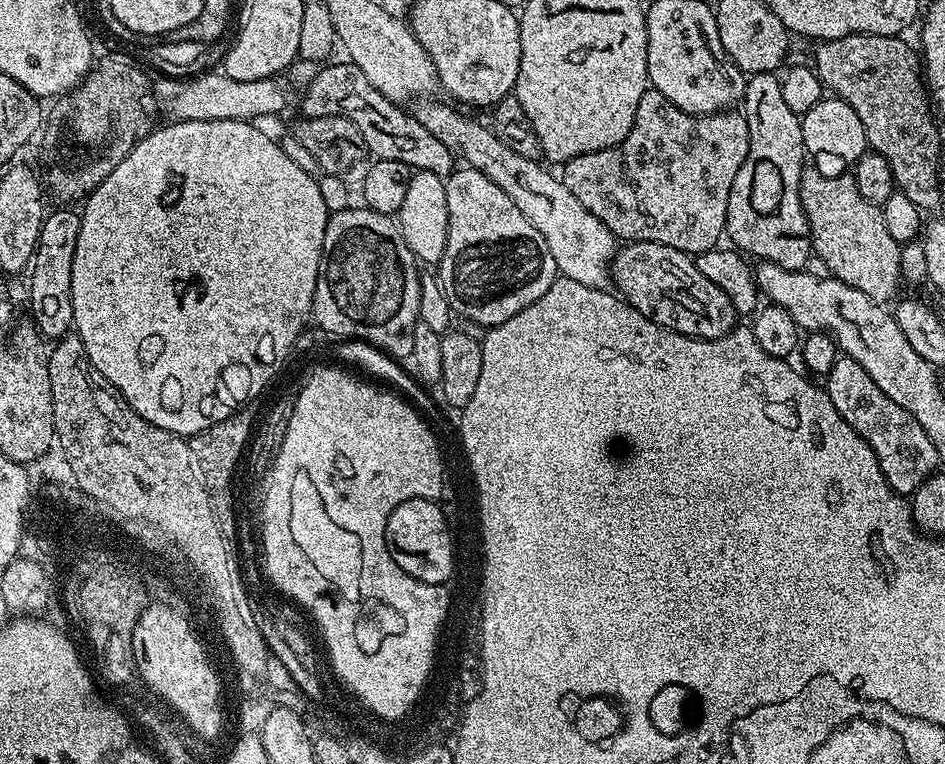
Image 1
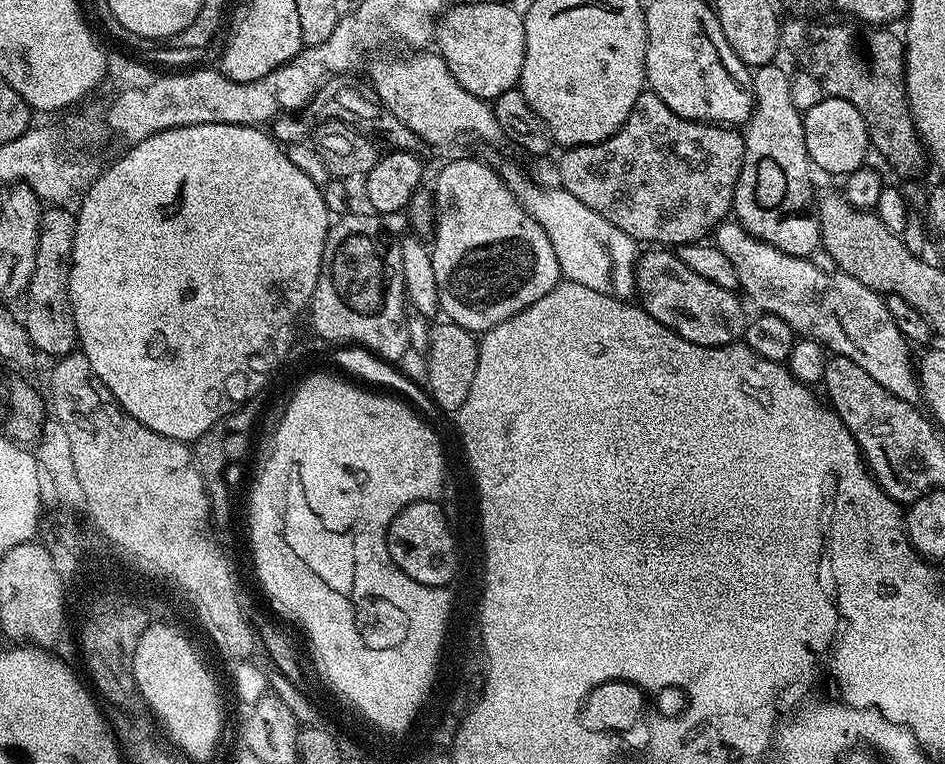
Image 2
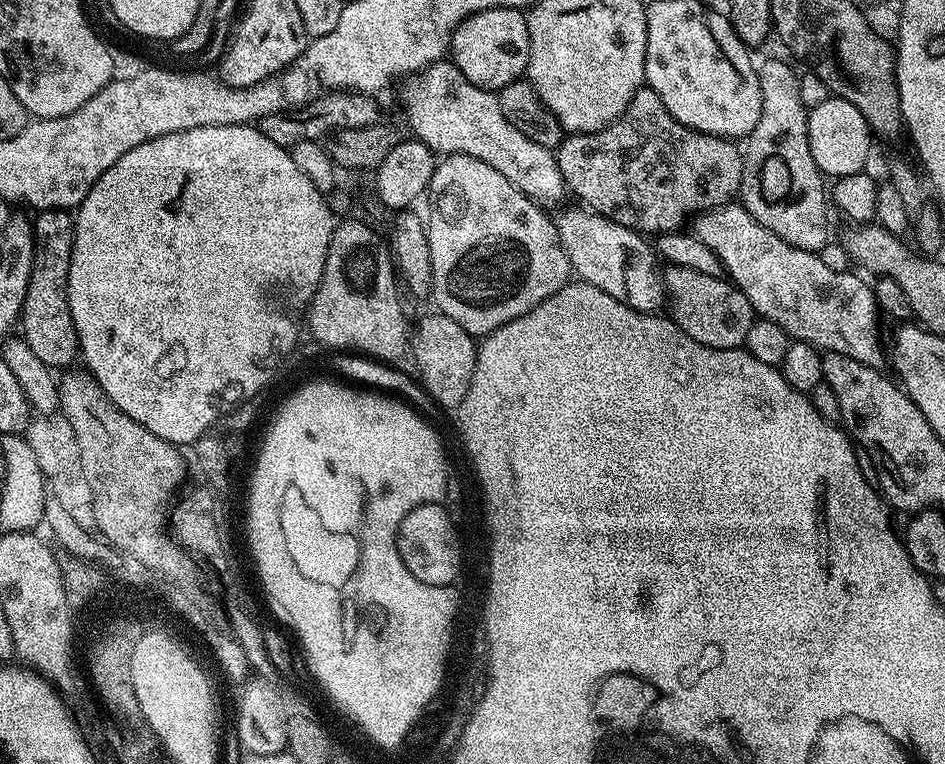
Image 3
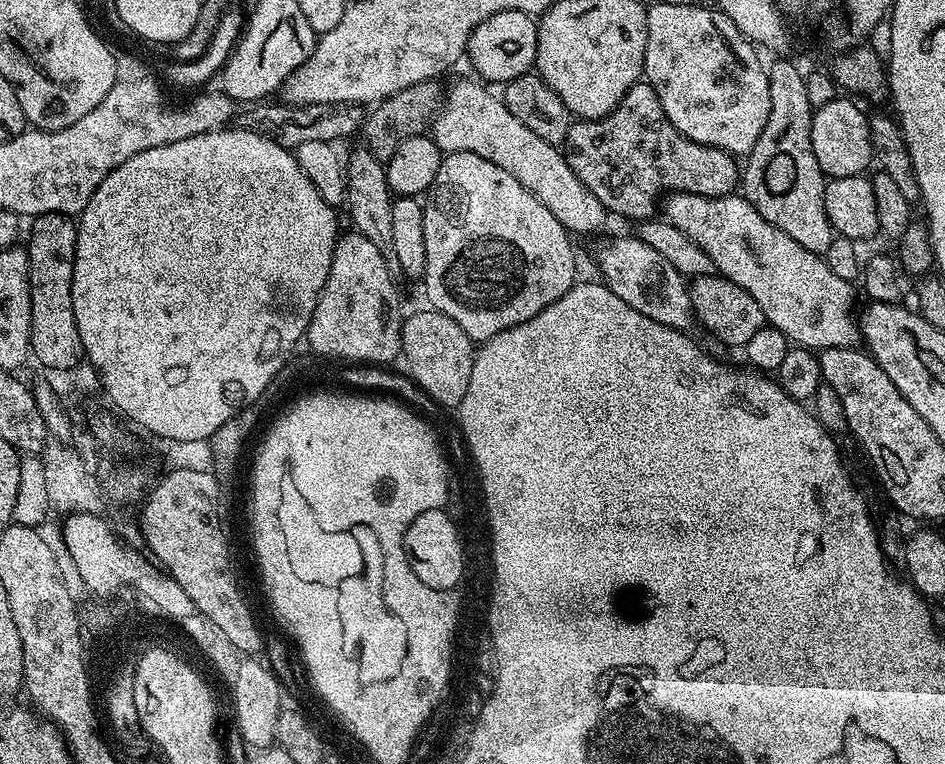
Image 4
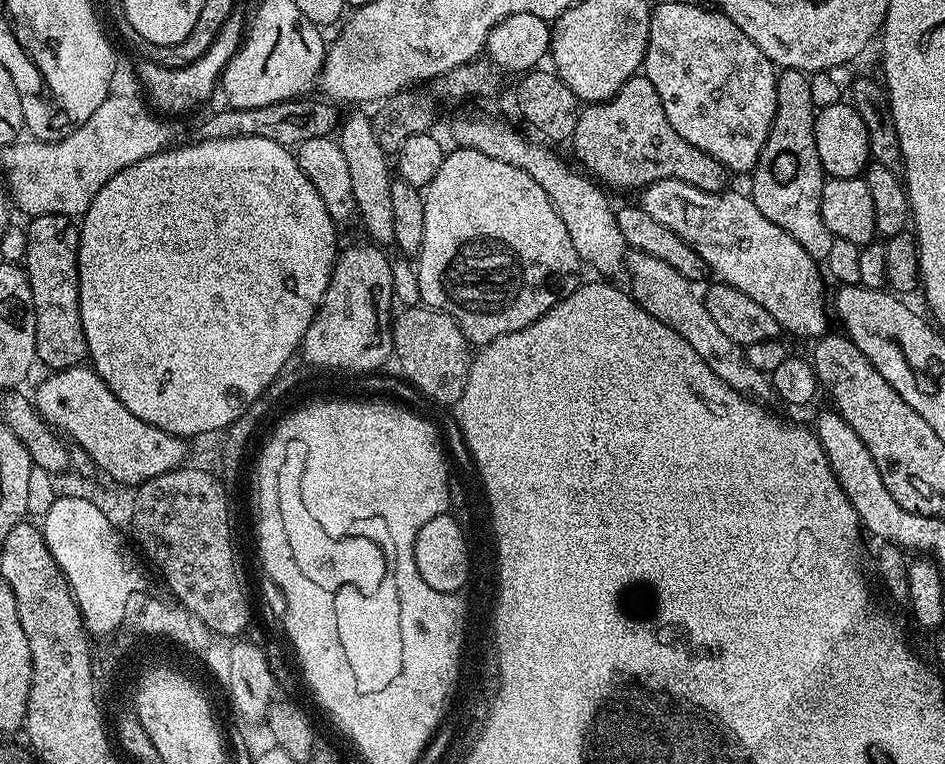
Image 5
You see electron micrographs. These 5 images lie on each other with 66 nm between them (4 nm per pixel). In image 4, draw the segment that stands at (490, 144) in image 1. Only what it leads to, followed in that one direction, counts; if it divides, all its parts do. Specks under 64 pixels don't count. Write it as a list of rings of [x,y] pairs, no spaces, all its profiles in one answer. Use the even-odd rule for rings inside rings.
[[[634,234],[616,236],[609,244],[601,246],[600,272],[610,291],[618,294],[626,306],[634,306],[634,310],[646,314],[646,318],[654,318],[654,322],[662,322],[662,326],[677,328],[679,332],[688,332],[691,324],[693,326],[694,315],[686,277],[674,270],[658,250]]]

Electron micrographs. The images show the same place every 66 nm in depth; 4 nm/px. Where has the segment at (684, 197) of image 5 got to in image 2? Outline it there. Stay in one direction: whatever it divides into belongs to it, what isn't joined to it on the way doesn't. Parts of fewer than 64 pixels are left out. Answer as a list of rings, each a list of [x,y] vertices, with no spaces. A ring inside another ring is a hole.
[[[732,218],[715,228],[714,243],[722,250],[722,254],[726,254],[726,258],[730,258],[730,263],[734,265],[734,270],[738,274],[743,295],[748,295],[757,304],[760,312],[769,312],[782,318],[782,322],[786,322],[795,330],[797,337],[817,340],[829,353],[850,358],[850,362],[858,362],[858,366],[862,366],[862,370],[866,370],[866,374],[870,374],[870,378],[874,378],[878,386],[886,386],[886,390],[890,390],[894,398],[902,398],[915,405],[921,403],[920,377],[914,356],[912,360],[913,349],[909,341],[905,340],[902,330],[894,326],[894,318],[890,318],[888,301],[881,293],[864,286],[857,278],[846,272],[823,272],[818,270],[818,266],[814,266],[811,258],[791,256],[756,239]]]

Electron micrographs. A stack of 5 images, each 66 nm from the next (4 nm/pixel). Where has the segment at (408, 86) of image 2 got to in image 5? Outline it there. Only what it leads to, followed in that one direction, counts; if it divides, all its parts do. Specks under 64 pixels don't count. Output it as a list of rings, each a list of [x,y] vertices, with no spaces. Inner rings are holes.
[[[460,120],[453,126],[452,132],[456,135],[455,143],[459,147],[482,150],[482,154],[487,154],[490,158],[497,158],[516,169],[526,170],[530,178],[533,178],[550,198],[551,204],[569,231],[575,252],[587,267],[592,266],[604,275],[601,276],[604,278],[616,278],[612,276],[623,273],[627,263],[628,247],[622,232],[618,230],[615,209],[611,208],[607,196],[593,179],[579,171],[574,172],[550,149],[540,144],[532,144],[518,131],[500,122]]]

